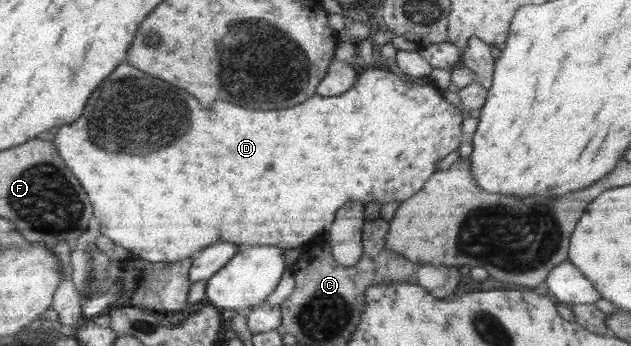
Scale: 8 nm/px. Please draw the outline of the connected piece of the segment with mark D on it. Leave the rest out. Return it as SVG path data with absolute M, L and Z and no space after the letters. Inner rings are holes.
M122 63L114 69L112 75L108 75L108 79L102 81L100 89L96 89L96 93L90 95L82 117L70 125L61 125L58 128L52 145L56 147L59 155L62 155L62 159L78 177L86 195L90 197L94 215L100 219L100 225L102 225L100 227L102 234L109 237L116 245L128 249L138 258L152 263L176 262L194 257L205 247L214 245L218 241L228 241L239 247L271 245L284 250L292 249L302 246L319 233L328 231L336 212L348 201L358 201L364 205L376 202L382 206L388 202L402 203L409 199L424 187L428 178L438 169L438 163L446 155L459 150L460 144L466 139L461 128L465 116L454 104L448 103L443 91L439 90L428 77L410 78L410 80L411 84L404 83L398 75L390 72L389 69L386 70L380 64L364 69L346 93L332 97L316 94L292 109L252 111L252 109L242 109L238 105L232 105L228 101L216 101L212 111L204 111L200 103L196 101L196 97L192 97L190 93L184 93L184 89L176 89L174 85L168 85L166 81L150 77L148 73L142 73L134 69L132 65ZM128 167L134 167L134 173L130 173Z

